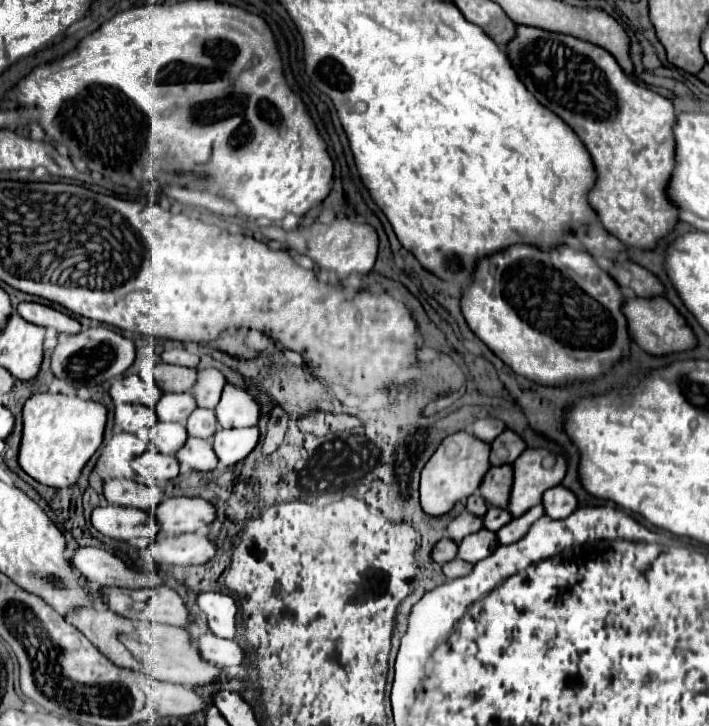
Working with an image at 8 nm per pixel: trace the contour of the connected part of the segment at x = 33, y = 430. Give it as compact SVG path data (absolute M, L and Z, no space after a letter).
M33 394L23 406L23 434L17 456L19 466L43 486L73 486L81 476L83 466L101 446L105 422L107 410L97 402L63 394Z

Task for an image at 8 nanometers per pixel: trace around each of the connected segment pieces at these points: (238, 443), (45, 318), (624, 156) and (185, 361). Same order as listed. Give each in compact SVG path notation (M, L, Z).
M239 428L239 430L217 430L213 436L213 452L217 454L223 466L233 466L243 460L257 444L257 428Z
M21 302L17 310L27 322L37 326L51 326L57 332L67 332L67 334L77 334L81 330L81 324L75 318L39 302Z
M517 24L515 36L509 40L509 44L505 44L505 52L525 88L529 88L539 104L547 106L565 124L569 124L585 144L597 172L597 180L589 190L587 200L597 218L601 218L605 230L619 238L623 244L635 248L653 248L657 238L671 232L677 222L677 210L665 198L665 182L669 180L675 164L675 140L671 132L675 112L671 100L645 86L639 86L623 72L623 68L605 48L569 34Z
M173 348L173 350L165 350L161 354L161 360L167 364L179 364L179 366L187 366L187 368L195 368L199 362L199 356L185 350L185 348Z

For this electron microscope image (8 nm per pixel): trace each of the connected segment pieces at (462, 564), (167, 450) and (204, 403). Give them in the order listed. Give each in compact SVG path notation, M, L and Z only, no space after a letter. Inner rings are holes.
M459 558L443 564L443 574L447 576L447 580L465 576L465 574L469 574L471 570L473 570L473 564L469 564L469 562L465 562L465 560L459 560Z
M157 422L149 430L149 444L155 446L161 454L173 456L187 440L187 430L181 424L167 424L167 422Z
M203 368L197 372L197 382L191 390L199 408L215 410L221 398L221 390L225 386L225 376L215 368Z

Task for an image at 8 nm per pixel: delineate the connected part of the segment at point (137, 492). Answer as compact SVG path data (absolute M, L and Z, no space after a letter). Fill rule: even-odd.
M113 478L103 484L103 494L109 504L117 506L139 506L141 510L153 510L161 500L161 490L155 486L153 490L145 484L127 480L127 478Z

